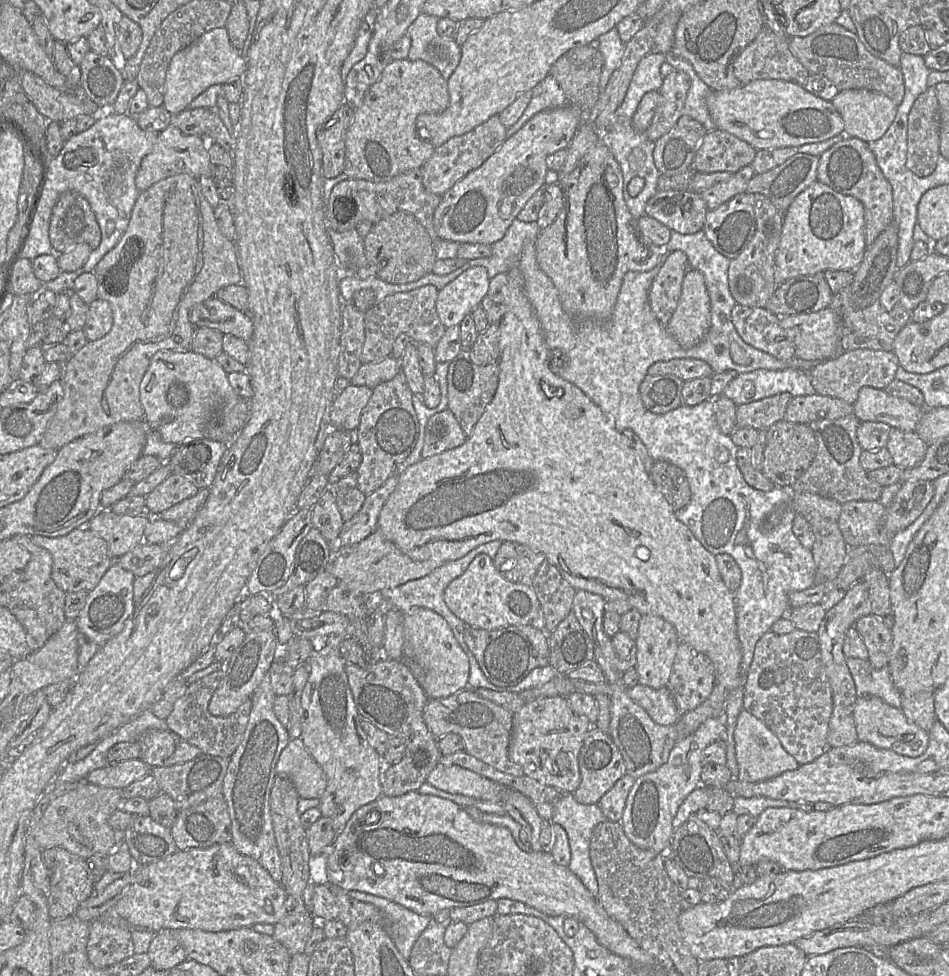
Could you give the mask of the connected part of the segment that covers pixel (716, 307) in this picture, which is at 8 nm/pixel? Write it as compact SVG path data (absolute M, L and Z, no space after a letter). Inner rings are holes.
M703 230L694 234L680 234L676 231L671 231L670 240L663 248L665 254L679 250L686 254L689 265L700 271L704 278L706 288L710 298L710 314L712 319L712 327L705 340L702 341L700 348L693 351L686 351L686 358L703 360L710 365L714 374L728 370L736 371L737 374L752 372L759 369L766 370L783 370L786 368L798 368L808 373L818 362L803 361L793 358L789 361L779 360L770 354L758 350L742 340L738 335L732 320L731 311L736 304L728 287L728 268L730 259L720 254L708 240ZM732 343L737 343L751 358L749 365L741 365L733 362L730 356L730 346Z

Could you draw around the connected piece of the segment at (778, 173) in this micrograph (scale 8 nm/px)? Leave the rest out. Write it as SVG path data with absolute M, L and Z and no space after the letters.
M797 153L781 165L763 174L755 174L746 192L764 195L785 213L794 199L817 180L818 164L818 156Z

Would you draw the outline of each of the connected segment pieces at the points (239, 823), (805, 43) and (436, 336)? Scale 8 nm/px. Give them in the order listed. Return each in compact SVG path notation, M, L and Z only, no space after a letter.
M278 644L270 670L251 696L252 709L249 721L241 743L230 757L222 790L231 819L232 844L240 853L257 860L280 884L282 884L281 860L270 811L270 792L276 776L277 761L291 738L286 727L274 714L273 703L276 694L271 685L271 676L283 672L293 674L292 669L287 669L287 652L288 645Z
M838 23L828 24L806 37L789 38L792 54L811 74L821 74L831 80L839 91L867 89L888 96L897 106L904 97L904 77L901 69L871 54L855 32Z
M427 284L408 292L389 295L365 311L365 340L361 363L367 364L392 356L394 342L402 333L407 334L415 343L425 343L434 348L446 330L436 310L438 292L439 290L434 285Z

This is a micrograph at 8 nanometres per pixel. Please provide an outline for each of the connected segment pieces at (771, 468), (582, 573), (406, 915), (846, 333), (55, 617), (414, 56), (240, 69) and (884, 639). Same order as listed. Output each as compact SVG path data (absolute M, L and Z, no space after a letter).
M783 419L767 429L761 472L775 486L791 485L807 470L817 452L815 435L808 424L790 423Z
M514 267L506 274L506 295L500 304L502 317L499 322L499 382L493 399L463 445L422 458L399 472L398 483L380 512L377 530L394 543L402 553L415 561L457 560L477 546L494 540L516 542L540 551L575 590L598 594L606 601L623 600L638 610L641 615L659 616L672 624L678 636L678 644L685 643L710 659L715 668L716 682L726 687L728 695L729 691L743 686L740 670L742 651L737 631L735 596L719 574L715 555L706 550L689 528L676 518L675 511L654 485L628 437L612 425L602 410L580 388L564 380L549 368L547 359L550 349L544 342L540 323L526 296L520 268Z
M348 891L348 895L360 902L373 904L392 920L390 937L404 959L409 960L414 942L432 920L432 916L421 915L408 908L360 891Z
M846 287L835 293L829 308L840 316L841 321L841 352L856 350L861 348L892 351L893 343L901 329L912 321L912 311L905 309L900 303L888 311L883 308L879 300L871 306L858 310L850 302L851 288Z
M16 535L17 543L28 550L31 558L27 563L22 579L6 593L6 608L23 626L27 635L27 644L31 651L37 651L53 636L67 618L64 613L66 593L57 587L51 577L53 559L46 549L34 544L31 536Z
M422 12L408 27L406 33L411 37L408 59L433 65L448 81L461 59L461 46L454 39L439 35L438 20Z
M224 26L214 28L172 57L165 78L163 106L175 115L189 107L211 85L222 85L230 79L242 77L245 69L246 59L231 45L227 29Z
M870 613L859 618L854 626L861 635L869 653L869 661L876 669L888 665L892 648L892 633L884 621Z

